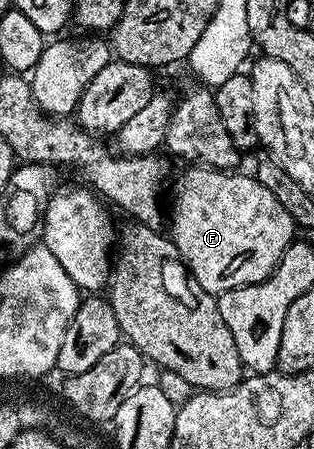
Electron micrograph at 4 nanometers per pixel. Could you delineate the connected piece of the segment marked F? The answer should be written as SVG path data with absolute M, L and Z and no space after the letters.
M206 167L184 169L175 206L169 209L169 238L193 279L214 295L264 281L296 240L293 216L253 175Z

